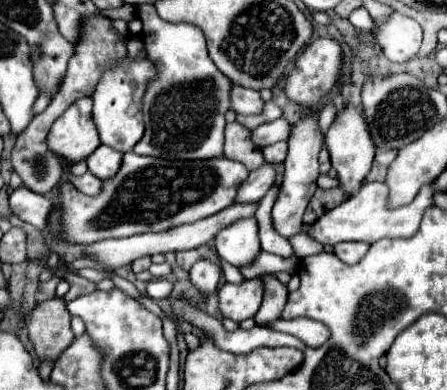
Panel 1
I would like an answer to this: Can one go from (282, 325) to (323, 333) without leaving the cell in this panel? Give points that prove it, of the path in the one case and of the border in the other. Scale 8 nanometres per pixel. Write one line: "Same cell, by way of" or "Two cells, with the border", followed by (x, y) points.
Same cell, by way of (303, 327)

